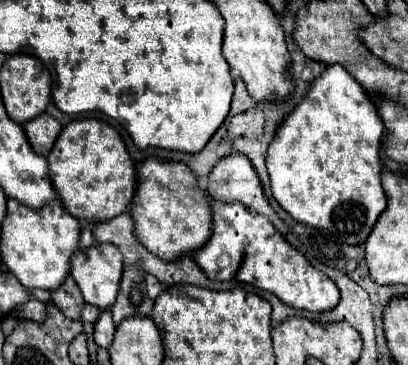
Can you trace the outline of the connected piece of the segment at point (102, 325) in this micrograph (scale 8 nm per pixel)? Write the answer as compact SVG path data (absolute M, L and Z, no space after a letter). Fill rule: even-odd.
M102 311L102 315L98 317L98 321L94 323L94 341L98 347L108 349L114 341L114 323L112 323L112 315L110 311Z

